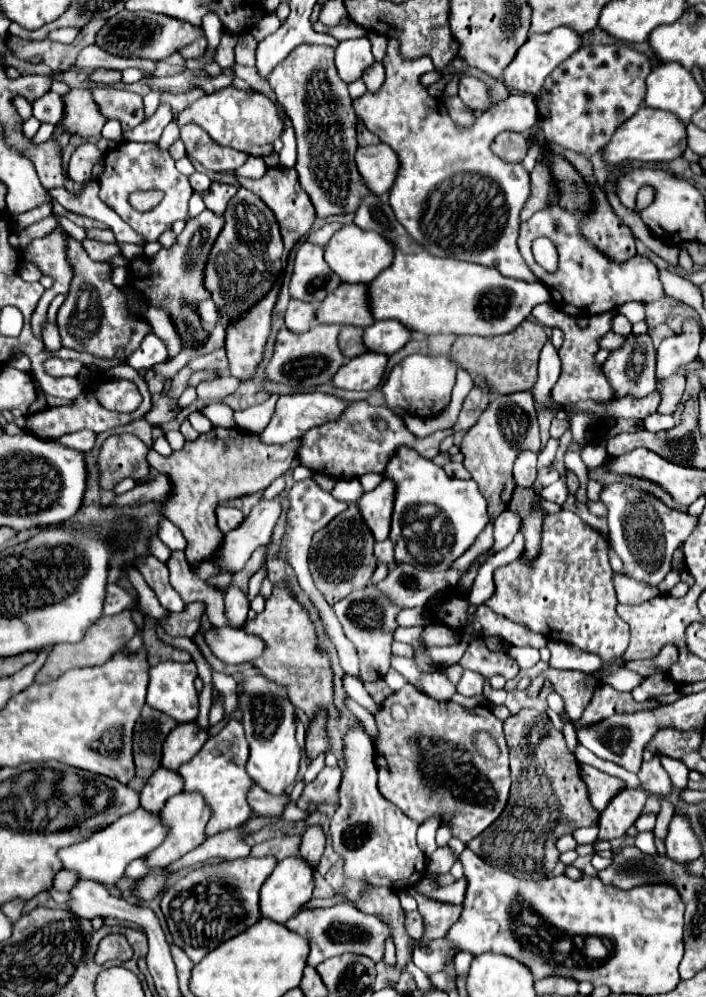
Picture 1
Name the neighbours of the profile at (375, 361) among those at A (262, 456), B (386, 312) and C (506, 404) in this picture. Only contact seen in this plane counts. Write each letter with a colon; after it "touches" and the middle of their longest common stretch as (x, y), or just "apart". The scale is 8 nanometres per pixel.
A: apart
B: apart
C: apart

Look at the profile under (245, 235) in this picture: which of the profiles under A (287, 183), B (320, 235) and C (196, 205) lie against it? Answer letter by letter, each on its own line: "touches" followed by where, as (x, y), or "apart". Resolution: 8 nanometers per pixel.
A: touches (268, 207)
B: apart
C: apart

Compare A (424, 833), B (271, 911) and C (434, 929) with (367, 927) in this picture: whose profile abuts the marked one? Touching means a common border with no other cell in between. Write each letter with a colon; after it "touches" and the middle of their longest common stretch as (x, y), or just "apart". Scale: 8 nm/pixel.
A: apart
B: touches (292, 916)
C: apart

